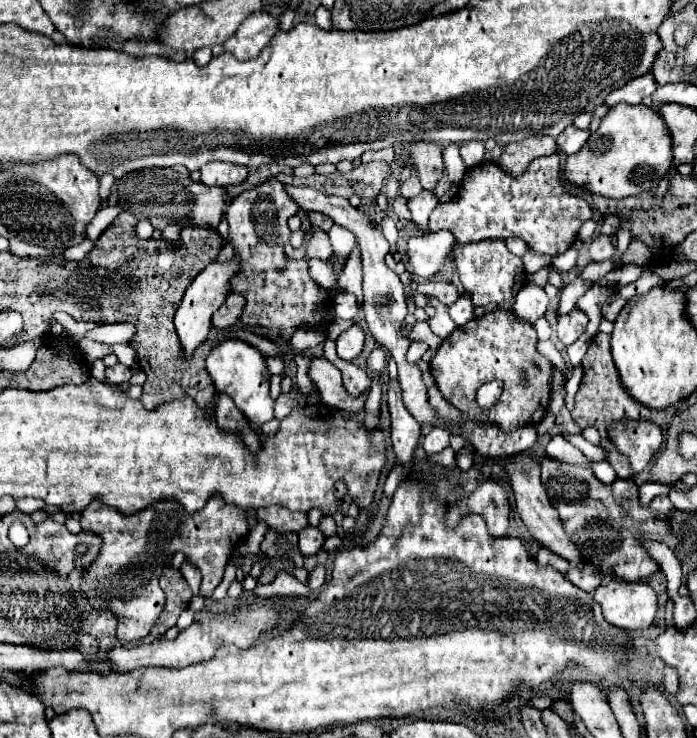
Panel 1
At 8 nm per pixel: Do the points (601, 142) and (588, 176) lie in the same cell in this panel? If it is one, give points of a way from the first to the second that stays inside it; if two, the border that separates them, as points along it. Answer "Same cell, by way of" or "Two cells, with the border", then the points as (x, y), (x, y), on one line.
Same cell, by way of (600, 161)

